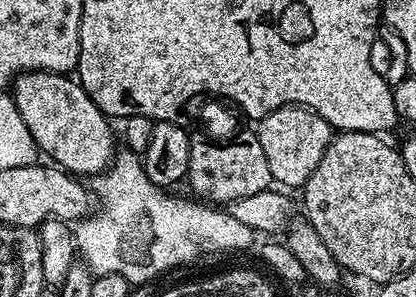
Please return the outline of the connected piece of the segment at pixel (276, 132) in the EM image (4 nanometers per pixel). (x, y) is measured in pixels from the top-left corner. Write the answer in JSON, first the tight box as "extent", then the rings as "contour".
{"extent":[256,105,332,188],"contour":[[[301,105],[281,107],[257,120],[256,134],[260,149],[264,149],[264,157],[268,160],[271,180],[275,184],[283,183],[278,184],[283,188],[301,188],[306,184],[316,165],[320,165],[332,140],[330,123],[309,107]]]}

